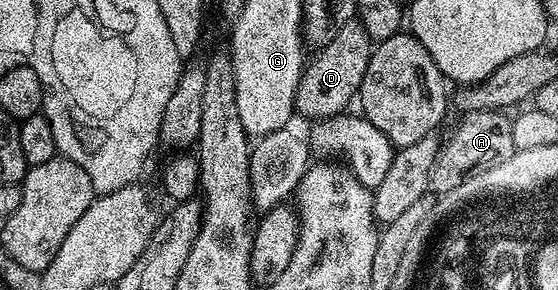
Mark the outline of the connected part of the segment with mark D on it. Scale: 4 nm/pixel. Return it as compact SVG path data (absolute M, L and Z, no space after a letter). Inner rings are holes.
M356 19L344 23L344 27L340 27L340 31L336 31L336 35L332 35L332 39L326 45L321 46L317 50L318 53L314 58L305 62L302 78L296 87L294 95L294 112L300 118L310 117L311 122L323 121L329 117L336 117L347 112L346 109L357 98L358 89L362 85L364 79L364 71L368 71L368 59L372 42L370 36L364 31L364 27Z

